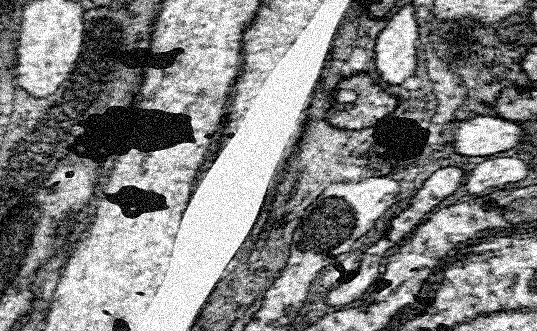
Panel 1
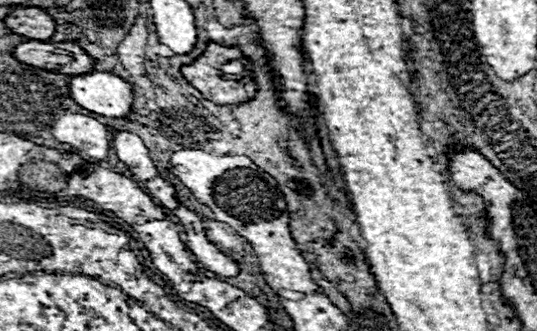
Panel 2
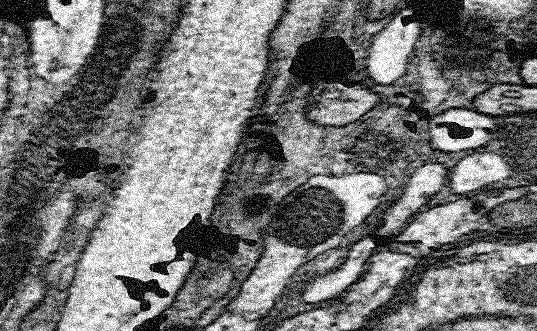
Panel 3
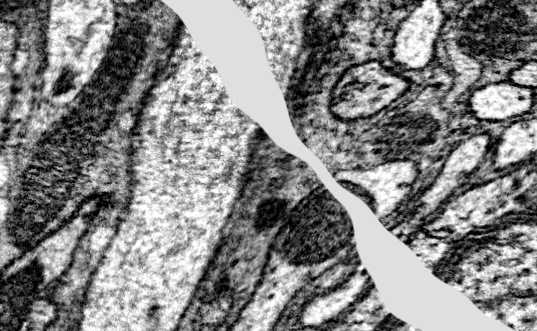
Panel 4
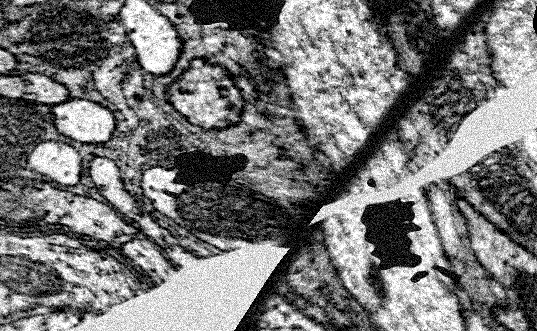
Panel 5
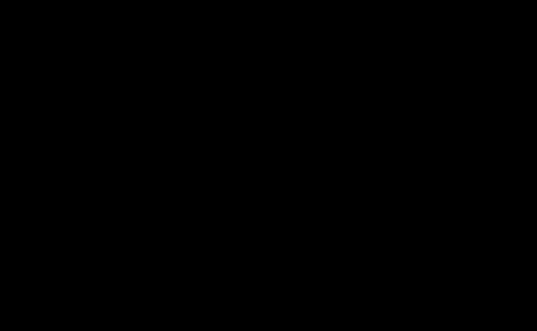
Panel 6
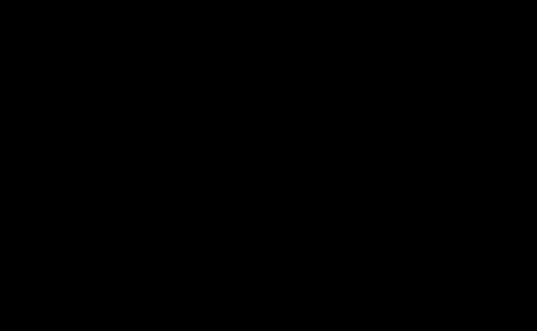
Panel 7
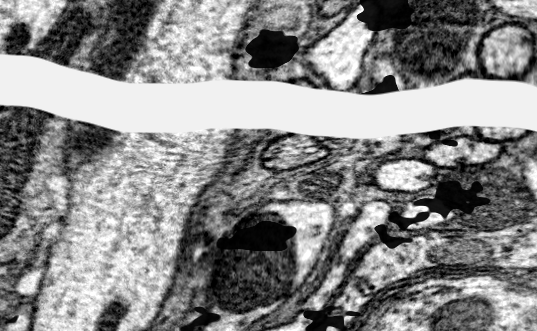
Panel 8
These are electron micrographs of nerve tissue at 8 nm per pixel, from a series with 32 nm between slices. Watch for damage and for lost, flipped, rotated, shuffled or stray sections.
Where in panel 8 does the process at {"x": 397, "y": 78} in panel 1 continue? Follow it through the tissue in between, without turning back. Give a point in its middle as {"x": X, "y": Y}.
{"x": 340, "y": 56}

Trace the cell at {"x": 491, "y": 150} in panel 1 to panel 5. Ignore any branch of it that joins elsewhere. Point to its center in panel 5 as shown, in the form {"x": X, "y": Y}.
{"x": 85, "y": 122}

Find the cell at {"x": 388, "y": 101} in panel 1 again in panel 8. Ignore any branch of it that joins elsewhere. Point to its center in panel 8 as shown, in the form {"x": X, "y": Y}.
{"x": 284, "y": 155}

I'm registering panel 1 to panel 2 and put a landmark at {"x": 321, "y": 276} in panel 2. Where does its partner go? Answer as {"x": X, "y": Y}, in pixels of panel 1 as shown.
{"x": 252, "y": 304}

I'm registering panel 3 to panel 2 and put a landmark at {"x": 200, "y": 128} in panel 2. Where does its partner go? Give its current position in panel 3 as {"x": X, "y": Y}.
{"x": 361, "y": 149}

